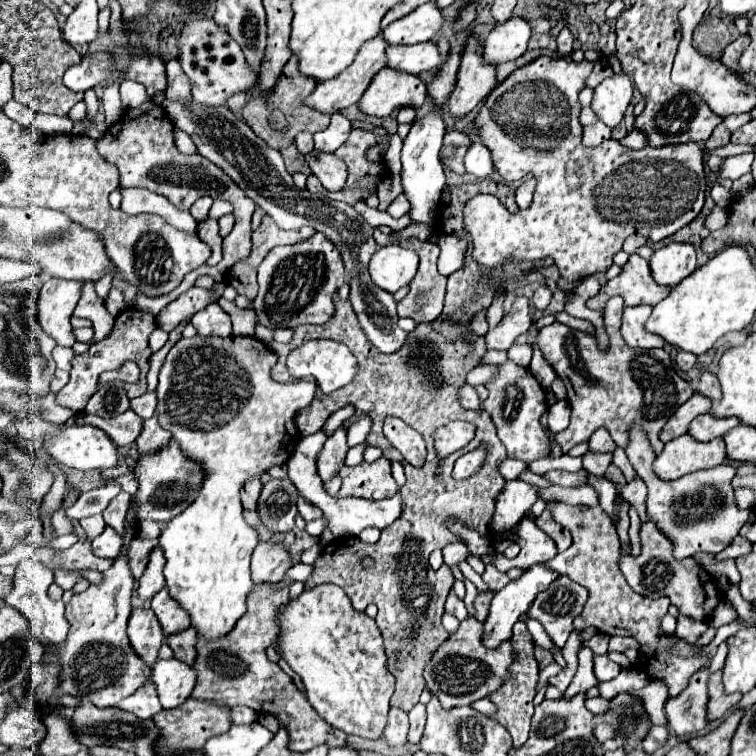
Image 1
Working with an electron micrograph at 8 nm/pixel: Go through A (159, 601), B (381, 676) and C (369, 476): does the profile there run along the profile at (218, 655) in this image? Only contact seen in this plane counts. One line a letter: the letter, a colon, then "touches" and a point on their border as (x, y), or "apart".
A: apart
B: touches (321, 717)
C: apart

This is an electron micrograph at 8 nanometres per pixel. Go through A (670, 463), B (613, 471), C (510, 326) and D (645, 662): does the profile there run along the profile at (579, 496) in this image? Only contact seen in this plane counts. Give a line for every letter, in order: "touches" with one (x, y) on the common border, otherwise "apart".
A: apart
B: apart
C: apart
D: touches (573, 505)

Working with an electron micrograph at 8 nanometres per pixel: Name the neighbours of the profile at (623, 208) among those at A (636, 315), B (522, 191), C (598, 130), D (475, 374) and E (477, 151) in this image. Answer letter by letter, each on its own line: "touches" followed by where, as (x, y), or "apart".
A: apart
B: touches (533, 193)
C: touches (590, 146)
D: apart
E: touches (489, 151)

